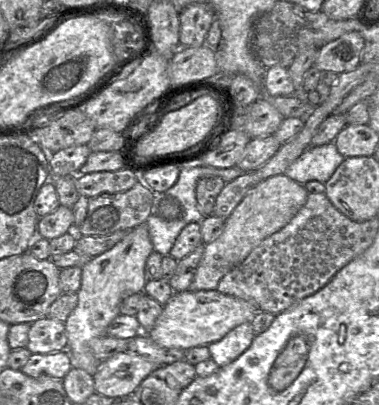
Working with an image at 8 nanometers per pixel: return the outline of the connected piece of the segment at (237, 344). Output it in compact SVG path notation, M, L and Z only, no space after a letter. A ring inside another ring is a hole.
M251 323L240 324L229 331L222 339L208 345L210 358L219 367L224 367L247 350L254 336Z

